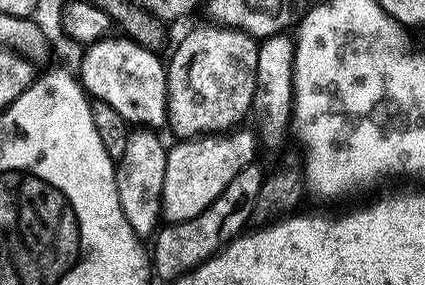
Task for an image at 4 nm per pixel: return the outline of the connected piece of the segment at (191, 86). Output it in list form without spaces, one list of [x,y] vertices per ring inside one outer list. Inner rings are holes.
[[[207,23],[192,29],[176,45],[172,58],[167,58],[168,74],[168,119],[167,128],[172,128],[177,138],[187,139],[205,133],[219,133],[239,126],[253,108],[256,99],[256,72],[258,71],[257,38],[243,33],[238,28],[219,23]]]

